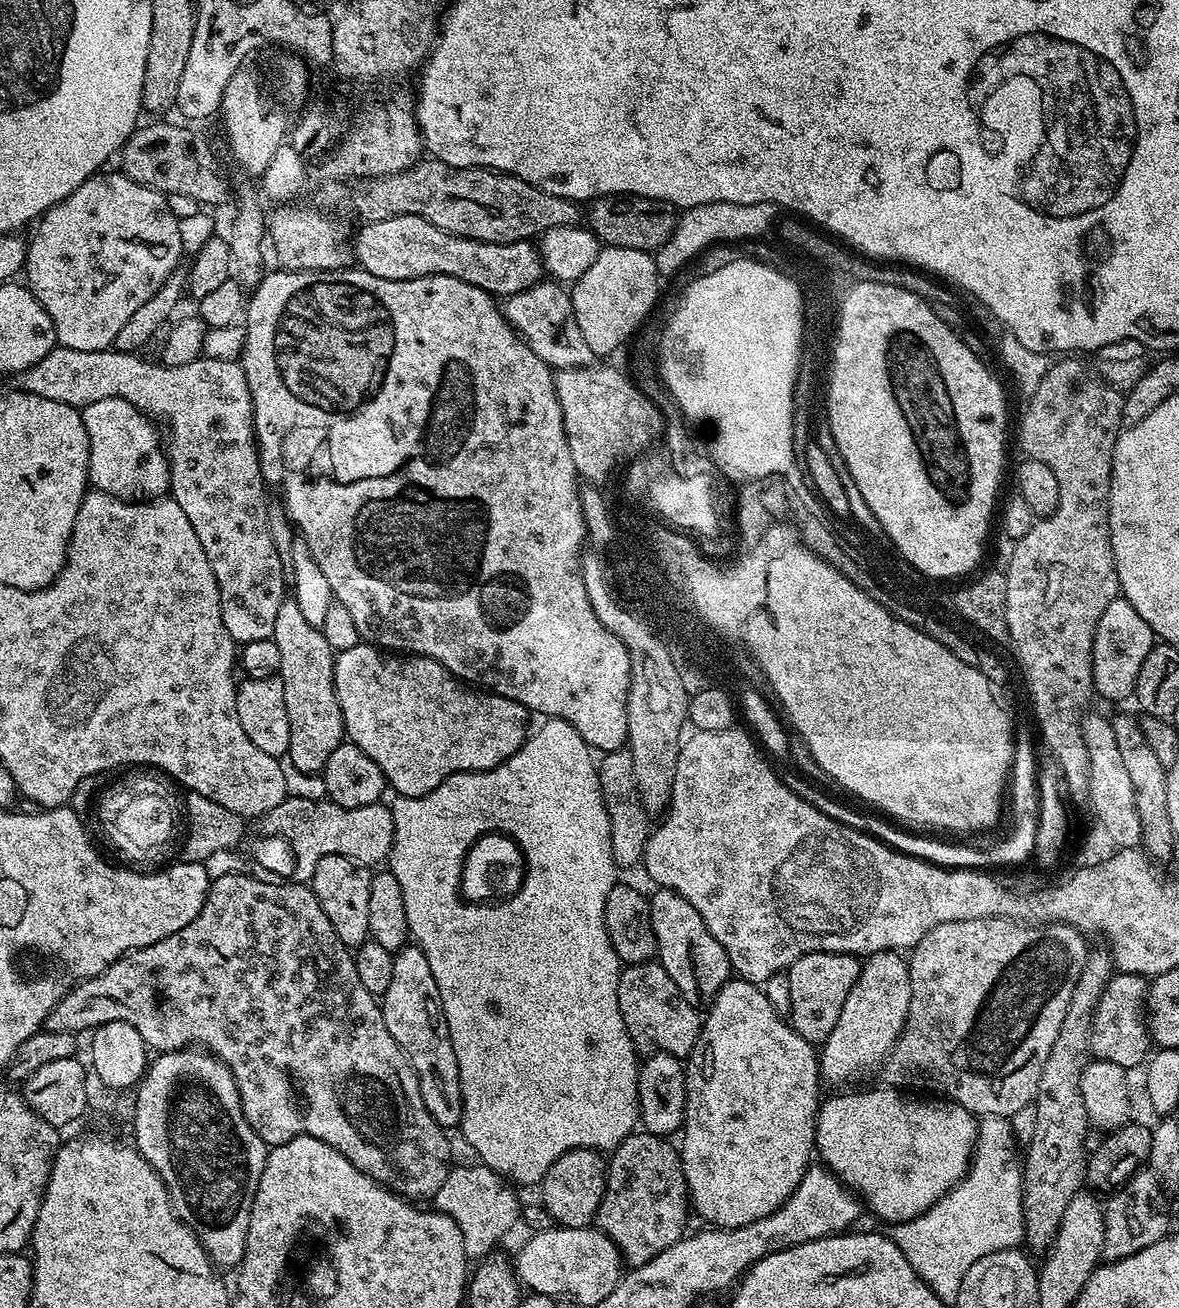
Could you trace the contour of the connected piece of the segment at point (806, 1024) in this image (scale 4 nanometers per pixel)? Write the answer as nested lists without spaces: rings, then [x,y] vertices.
[[[815,952],[798,958],[787,970],[790,982],[790,1023],[795,1032],[813,1046],[823,1045],[838,1026],[838,1014],[854,982],[858,982],[861,961],[849,952]]]

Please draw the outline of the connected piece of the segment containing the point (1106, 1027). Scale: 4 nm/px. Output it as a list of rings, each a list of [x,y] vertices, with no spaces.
[[[1117,971],[1106,982],[1098,1010],[1094,1010],[1094,1026],[1090,1030],[1090,1053],[1097,1060],[1115,1062],[1126,1070],[1139,1069],[1150,1055],[1150,1037],[1146,1023],[1146,1001],[1149,981],[1138,974]]]

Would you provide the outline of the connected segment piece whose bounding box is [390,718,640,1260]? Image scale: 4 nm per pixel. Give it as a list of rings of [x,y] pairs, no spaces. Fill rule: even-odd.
[[[548,718],[541,724],[544,725],[537,732],[535,729],[522,747],[497,768],[485,772],[455,772],[446,778],[446,782],[430,790],[430,794],[396,796],[390,804],[394,818],[390,871],[394,878],[398,878],[398,886],[402,886],[402,902],[406,902],[406,922],[411,939],[426,954],[426,962],[430,962],[430,974],[434,974],[434,982],[438,982],[438,994],[442,998],[442,1010],[446,1014],[446,1026],[450,1030],[450,1042],[458,1061],[461,1098],[459,1120],[461,1119],[462,1134],[467,1144],[489,1167],[451,1167],[441,1189],[432,1200],[437,1211],[454,1218],[455,1224],[461,1230],[460,1240],[470,1260],[480,1260],[487,1256],[499,1245],[498,1240],[505,1236],[516,1220],[519,1221],[520,1201],[518,1202],[513,1190],[500,1175],[518,1184],[537,1185],[562,1154],[578,1148],[611,1151],[625,1137],[632,1135],[640,1119],[640,1064],[636,1060],[638,1049],[630,1038],[628,1027],[622,1018],[622,1010],[618,1006],[618,982],[622,965],[610,942],[610,934],[604,921],[606,894],[610,894],[610,890],[618,883],[618,869],[610,854],[610,818],[606,814],[600,789],[598,760],[582,734],[578,734],[578,730],[570,726],[570,722]],[[484,828],[508,828],[508,832],[516,832],[516,836],[520,836],[516,846],[522,853],[523,867],[524,864],[528,867],[523,869],[516,900],[512,900],[512,904],[504,904],[504,908],[464,908],[464,904],[456,900],[456,872],[459,871],[460,856],[464,856],[468,840],[472,840],[476,832],[484,832]]]

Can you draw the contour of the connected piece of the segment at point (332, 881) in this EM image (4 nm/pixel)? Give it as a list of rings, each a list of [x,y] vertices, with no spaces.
[[[327,856],[318,862],[310,881],[312,893],[318,898],[318,906],[326,910],[334,934],[349,950],[361,948],[369,937],[370,930],[370,882],[373,873],[367,867],[355,864],[345,856]]]

